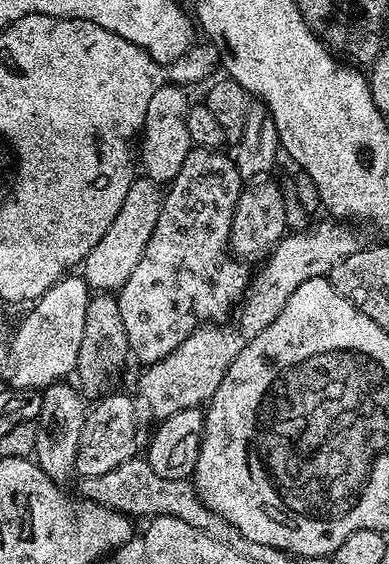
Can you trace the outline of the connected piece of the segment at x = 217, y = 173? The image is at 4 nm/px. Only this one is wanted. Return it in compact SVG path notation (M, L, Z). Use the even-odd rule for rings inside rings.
M191 148L184 160L184 168L168 184L160 208L160 220L152 231L152 240L140 256L140 264L132 276L117 291L116 297L121 319L127 333L129 353L138 357L142 364L159 362L173 352L197 326L222 320L247 297L252 282L252 270L245 261L239 260L230 251L230 225L238 196L244 189L244 179L234 167L229 153L221 154L218 148Z

